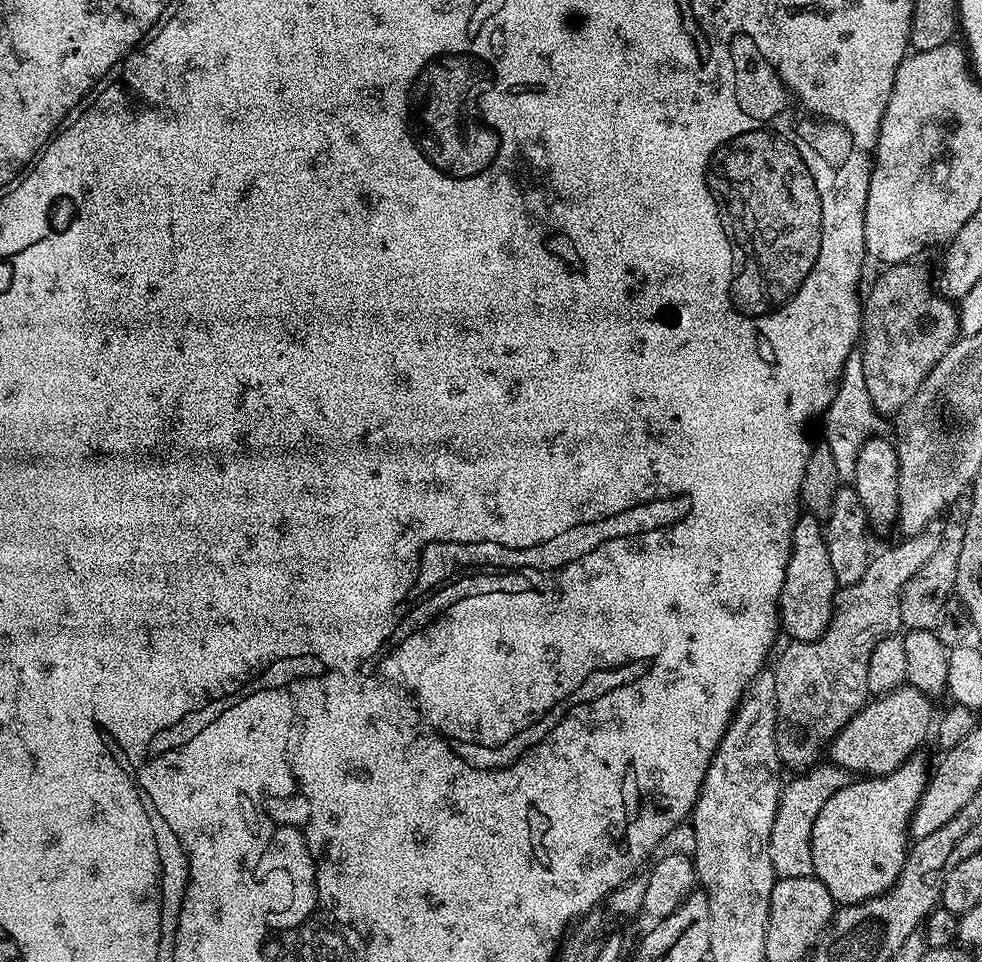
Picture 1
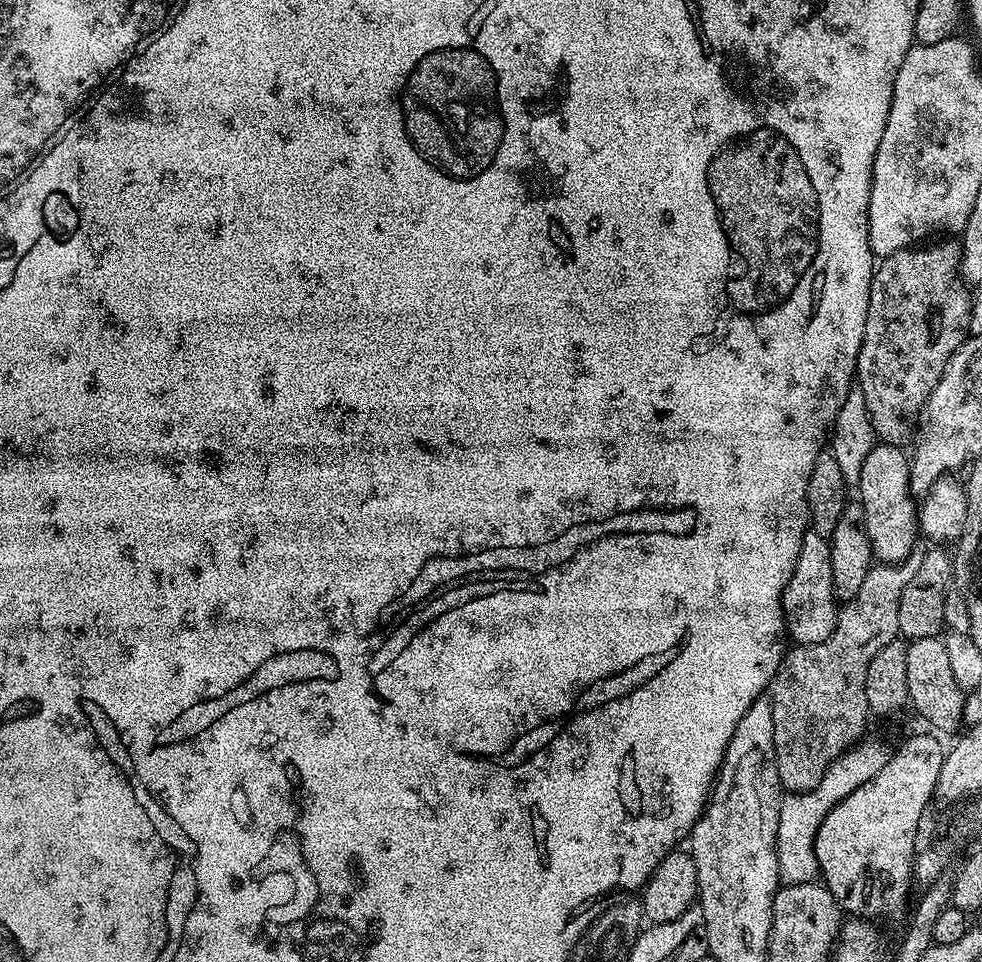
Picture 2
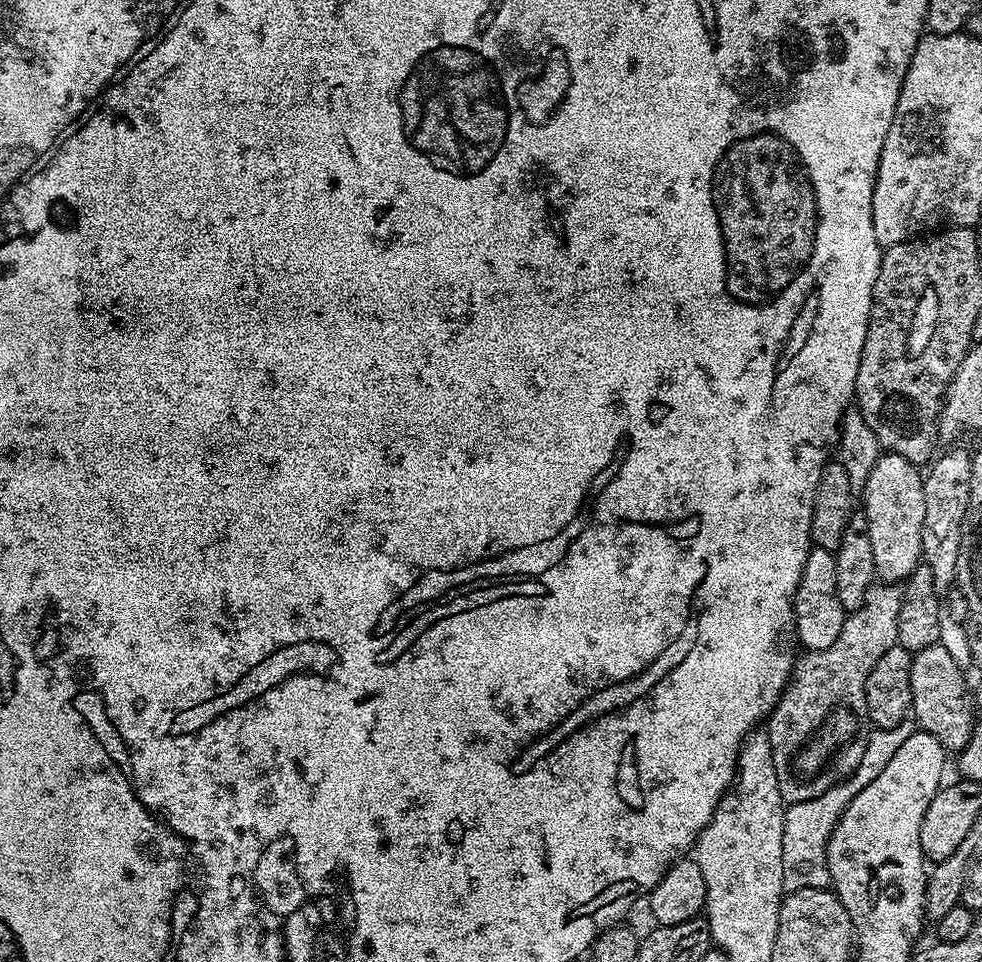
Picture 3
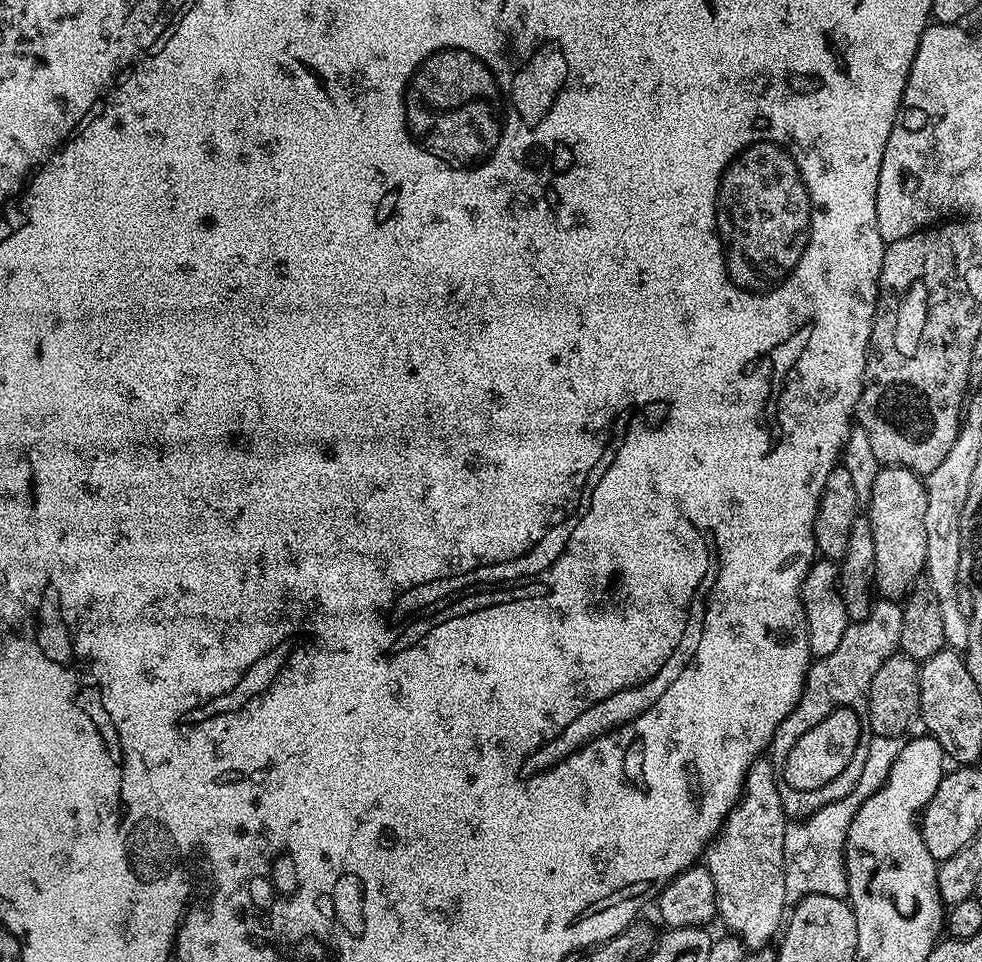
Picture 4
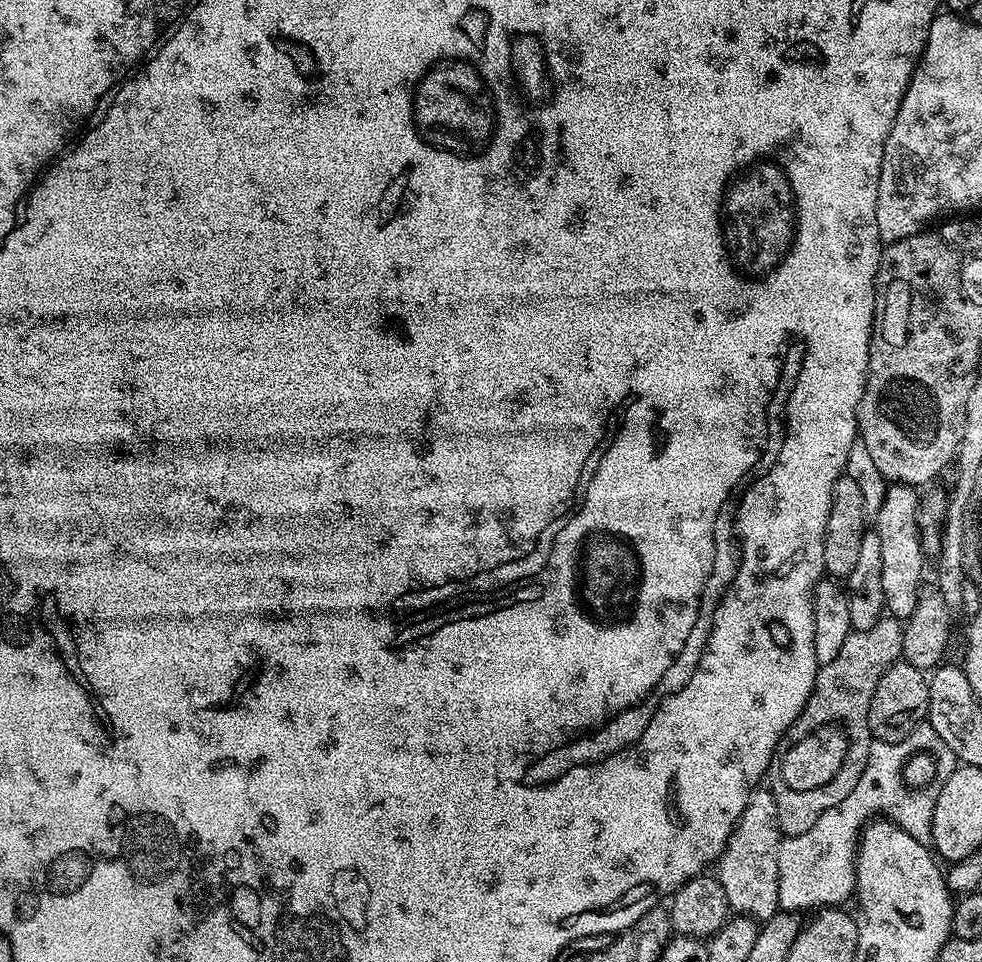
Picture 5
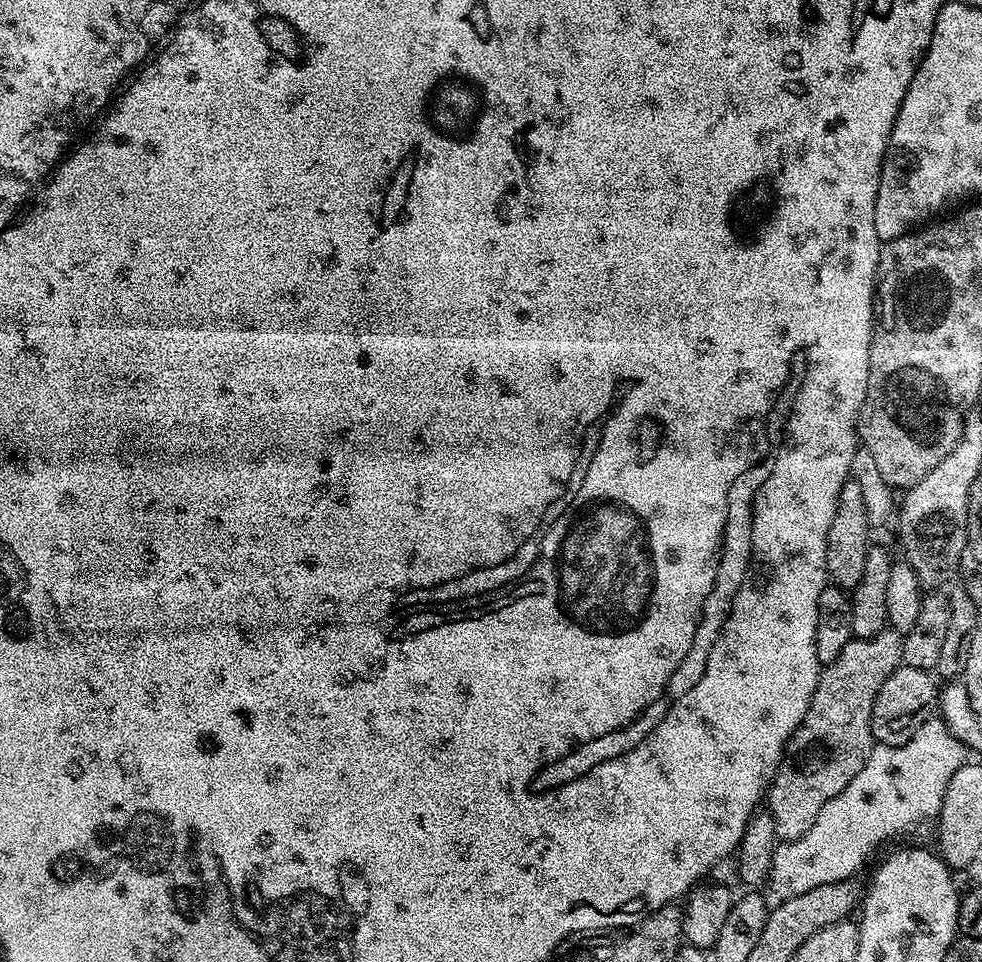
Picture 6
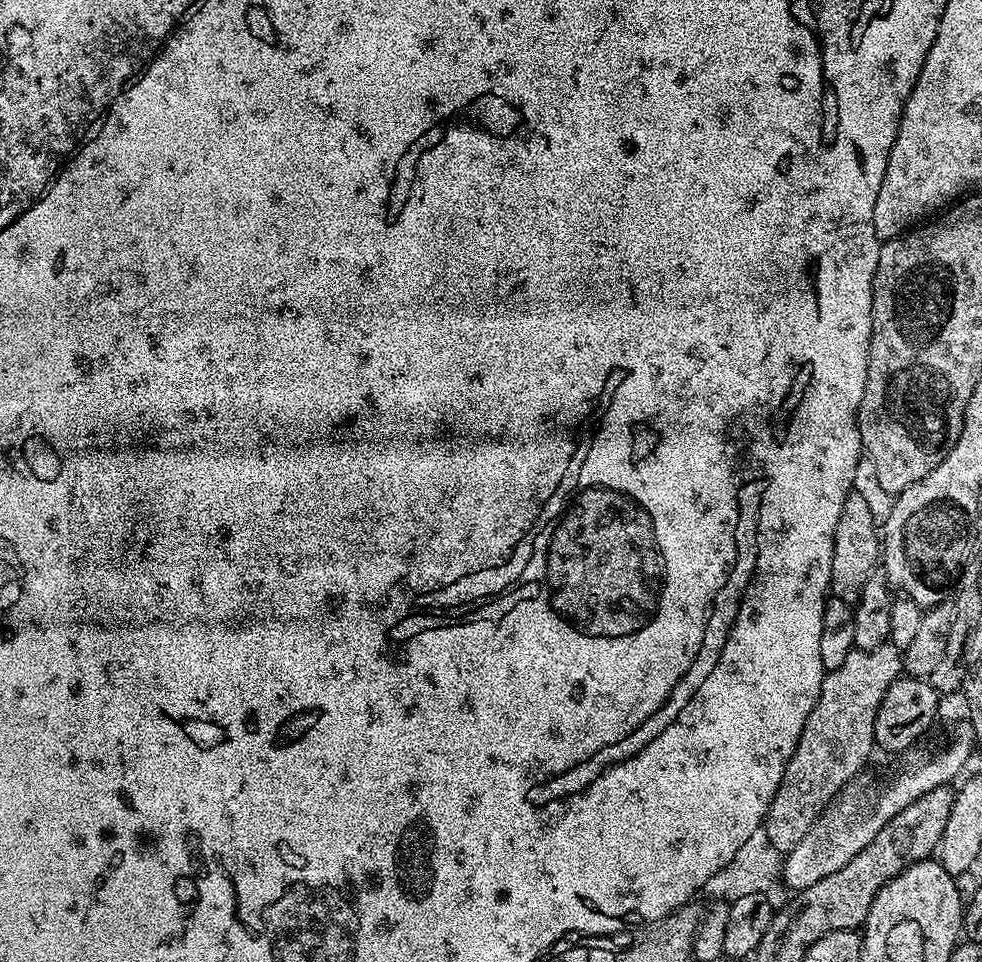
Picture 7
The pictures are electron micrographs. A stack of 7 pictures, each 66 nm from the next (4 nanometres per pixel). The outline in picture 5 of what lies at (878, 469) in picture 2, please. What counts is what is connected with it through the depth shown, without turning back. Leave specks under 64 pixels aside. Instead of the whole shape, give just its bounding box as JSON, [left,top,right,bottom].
[874,483,926,622]

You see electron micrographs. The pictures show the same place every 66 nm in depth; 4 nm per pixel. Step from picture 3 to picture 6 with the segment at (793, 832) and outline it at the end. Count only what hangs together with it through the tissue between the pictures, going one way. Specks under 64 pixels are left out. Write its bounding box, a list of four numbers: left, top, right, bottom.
[766,718,966,901]

